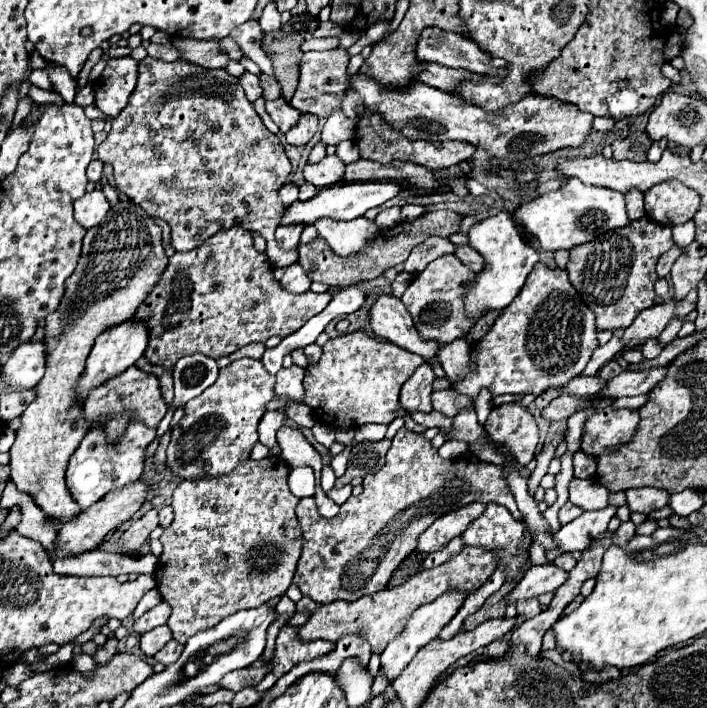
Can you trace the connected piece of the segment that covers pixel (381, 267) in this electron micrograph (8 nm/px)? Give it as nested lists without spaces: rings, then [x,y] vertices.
[[[430,211],[430,213],[424,213],[420,215],[418,219],[414,221],[402,221],[398,223],[396,227],[392,229],[384,229],[380,235],[376,235],[376,243],[366,251],[366,253],[360,253],[360,255],[354,255],[354,257],[340,257],[336,255],[334,251],[330,251],[330,247],[324,243],[324,239],[314,239],[310,243],[300,243],[296,247],[298,251],[298,263],[304,267],[304,271],[308,273],[308,277],[312,281],[318,281],[318,283],[324,283],[324,285],[352,285],[352,283],[358,283],[358,281],[366,281],[366,279],[374,279],[378,275],[382,275],[388,267],[394,267],[394,265],[400,265],[408,259],[410,251],[422,243],[426,237],[432,237],[432,235],[440,235],[440,237],[448,237],[450,233],[456,233],[458,231],[458,225],[460,225],[460,215],[452,213],[452,211]]]

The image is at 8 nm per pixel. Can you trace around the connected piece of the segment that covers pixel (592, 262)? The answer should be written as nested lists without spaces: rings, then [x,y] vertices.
[[[642,217],[630,221],[626,227],[612,229],[594,241],[570,249],[570,261],[566,265],[570,283],[580,293],[582,301],[594,311],[598,331],[626,329],[640,311],[654,305],[654,283],[658,279],[656,261],[672,245],[672,227]]]

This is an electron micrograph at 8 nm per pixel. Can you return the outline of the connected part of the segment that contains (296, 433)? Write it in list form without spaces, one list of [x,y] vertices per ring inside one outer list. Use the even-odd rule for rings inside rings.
[[[284,427],[278,431],[276,435],[278,445],[282,449],[282,459],[290,465],[290,467],[298,467],[298,465],[310,465],[316,473],[316,481],[320,479],[322,473],[322,457],[320,453],[308,443],[308,439],[302,435],[300,429],[294,427]]]

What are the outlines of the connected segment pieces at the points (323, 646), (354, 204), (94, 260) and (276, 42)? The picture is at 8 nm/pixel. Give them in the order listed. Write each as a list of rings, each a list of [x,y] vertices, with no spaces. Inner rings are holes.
[[[282,627],[280,635],[276,639],[276,655],[272,659],[272,671],[256,685],[256,689],[258,691],[270,689],[278,681],[278,677],[288,673],[296,663],[316,659],[332,649],[334,649],[332,641],[300,643],[300,639],[294,637],[294,627]]]
[[[368,181],[368,183],[336,183],[332,187],[318,189],[318,193],[308,201],[296,201],[286,207],[284,215],[280,217],[280,225],[314,225],[320,219],[336,219],[336,221],[352,221],[362,217],[368,209],[386,203],[388,199],[396,197],[400,185],[396,181]]]
[[[120,201],[108,211],[108,219],[100,223],[100,229],[92,227],[86,231],[82,255],[66,281],[64,297],[58,309],[46,317],[42,339],[46,345],[46,375],[34,387],[36,399],[20,417],[20,429],[10,449],[10,479],[20,491],[32,495],[34,503],[46,515],[62,523],[80,513],[80,507],[76,507],[68,495],[64,473],[68,459],[86,435],[82,411],[68,411],[68,403],[72,403],[72,383],[76,383],[76,375],[84,371],[84,359],[94,339],[108,331],[108,327],[132,319],[144,295],[148,295],[160,279],[166,263],[168,257],[164,255],[160,227],[142,207]],[[98,235],[114,239],[96,239]]]
[[[278,31],[268,33],[262,39],[262,48],[272,61],[274,77],[278,79],[282,87],[282,97],[286,101],[292,99],[296,91],[296,79],[298,79],[298,65],[300,65],[300,43],[302,35],[298,31]]]

